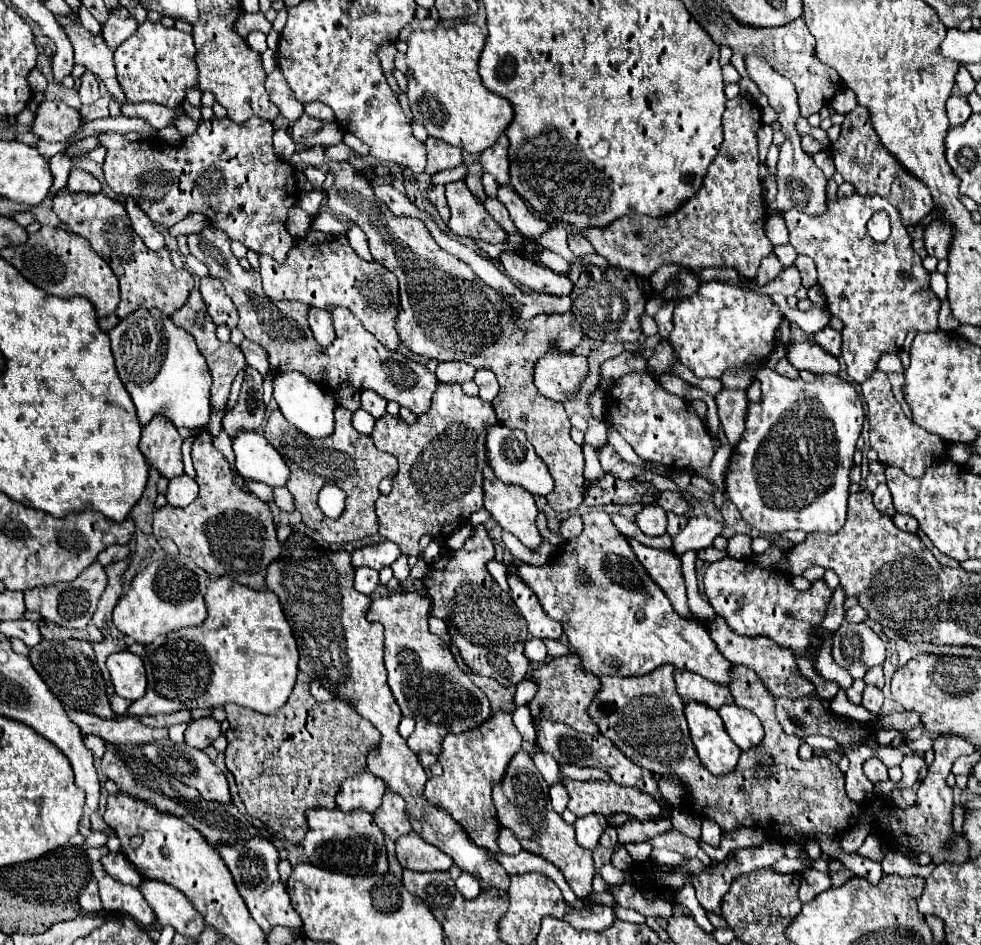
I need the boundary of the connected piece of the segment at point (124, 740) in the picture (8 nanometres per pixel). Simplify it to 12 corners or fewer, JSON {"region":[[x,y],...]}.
{"region":[[68,710],[80,732],[110,744],[146,744],[168,734],[138,718],[102,720]]}

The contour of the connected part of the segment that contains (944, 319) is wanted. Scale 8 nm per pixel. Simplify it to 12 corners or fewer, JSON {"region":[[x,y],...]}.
{"region":[[942,302],[938,328],[952,332],[960,322],[952,316],[948,302]]}

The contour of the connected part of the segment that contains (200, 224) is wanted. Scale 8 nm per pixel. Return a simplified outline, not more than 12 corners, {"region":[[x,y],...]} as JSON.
{"region":[[188,214],[170,228],[176,238],[180,234],[200,232],[206,226],[206,216]]}

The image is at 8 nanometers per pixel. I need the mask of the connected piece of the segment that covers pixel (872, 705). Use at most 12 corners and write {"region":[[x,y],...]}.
{"region":[[866,686],[862,706],[878,716],[882,690]]}

